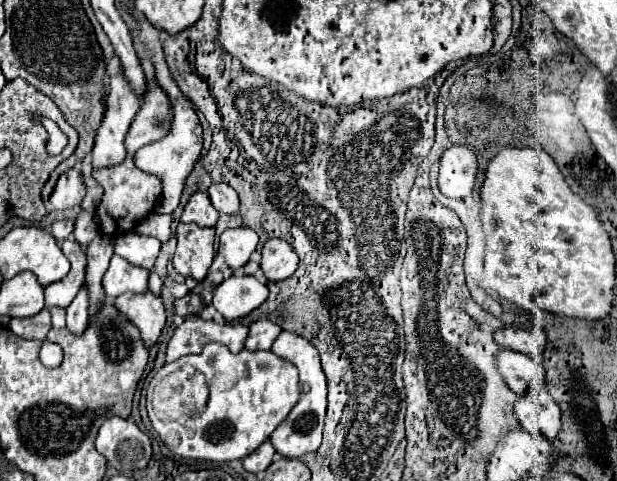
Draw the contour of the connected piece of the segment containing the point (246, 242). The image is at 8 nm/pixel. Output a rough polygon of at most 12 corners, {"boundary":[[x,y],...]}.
{"boundary":[[251,228],[225,230],[219,254],[241,268],[257,248]]}

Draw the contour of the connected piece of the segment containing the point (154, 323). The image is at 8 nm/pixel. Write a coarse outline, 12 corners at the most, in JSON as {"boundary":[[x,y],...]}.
{"boundary":[[151,292],[123,294],[115,300],[145,348],[157,342],[165,308]]}

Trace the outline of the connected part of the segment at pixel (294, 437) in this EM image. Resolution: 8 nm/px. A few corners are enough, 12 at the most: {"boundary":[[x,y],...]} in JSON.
{"boundary":[[283,330],[271,348],[299,370],[301,398],[271,434],[285,458],[321,444],[327,376],[317,348]]}

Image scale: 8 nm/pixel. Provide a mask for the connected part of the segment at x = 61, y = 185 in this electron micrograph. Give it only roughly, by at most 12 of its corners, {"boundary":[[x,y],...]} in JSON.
{"boundary":[[77,168],[59,176],[49,196],[53,210],[79,206],[85,186]]}

